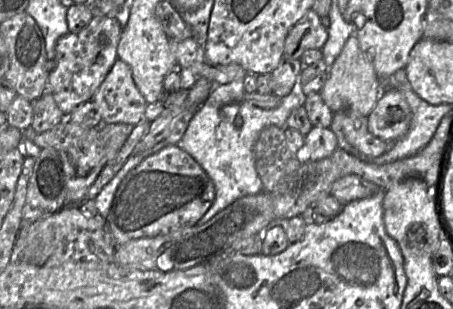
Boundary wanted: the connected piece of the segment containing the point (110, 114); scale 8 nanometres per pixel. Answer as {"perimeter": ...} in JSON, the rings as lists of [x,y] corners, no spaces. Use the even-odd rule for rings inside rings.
{"perimeter":[[[117,59],[92,100],[99,108],[102,122],[136,125],[144,120],[146,100],[138,90],[130,66]]]}

